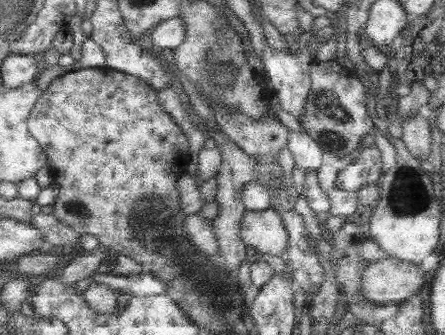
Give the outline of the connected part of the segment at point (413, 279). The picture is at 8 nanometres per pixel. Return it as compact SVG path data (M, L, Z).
M388 256L371 263L363 275L363 295L377 305L401 304L420 293L426 273L420 265Z

